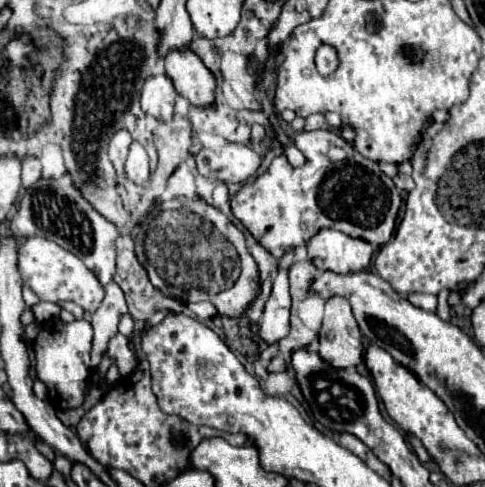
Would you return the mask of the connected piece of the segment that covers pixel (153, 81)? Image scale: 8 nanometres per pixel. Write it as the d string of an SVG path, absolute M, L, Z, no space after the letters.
M151 75L145 79L141 89L141 109L155 119L169 121L173 117L175 103L175 87L167 75Z

